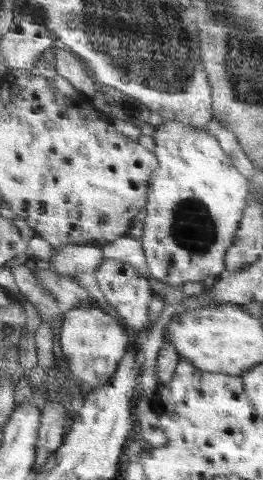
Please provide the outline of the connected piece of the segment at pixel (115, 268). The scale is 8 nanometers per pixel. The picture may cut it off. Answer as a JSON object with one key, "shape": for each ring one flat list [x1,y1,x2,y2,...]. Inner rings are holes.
{"shape":[[109,259,99,267,96,277,108,302,116,307,116,311,121,315,123,321,141,331,146,327,150,329,153,325,151,304,153,304,156,294,152,284,136,270,124,265,123,261]]}

